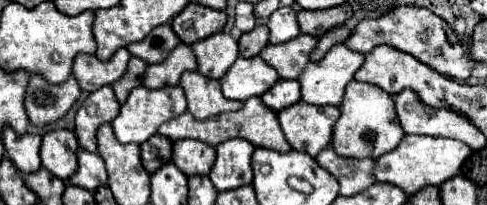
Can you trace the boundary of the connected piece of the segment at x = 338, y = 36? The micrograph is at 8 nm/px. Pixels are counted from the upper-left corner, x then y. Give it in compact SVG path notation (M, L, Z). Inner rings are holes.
M345 25L337 27L337 29L329 29L329 33L325 33L325 35L319 39L317 47L313 49L313 53L311 53L311 61L321 61L323 55L325 55L333 45L343 43L349 35L351 35L351 31L349 31Z

